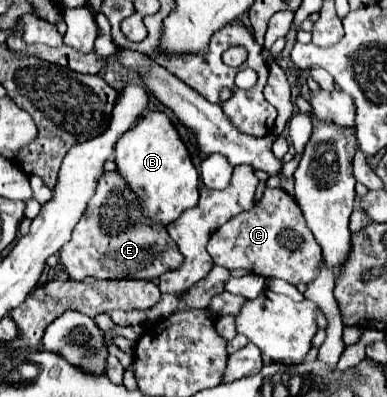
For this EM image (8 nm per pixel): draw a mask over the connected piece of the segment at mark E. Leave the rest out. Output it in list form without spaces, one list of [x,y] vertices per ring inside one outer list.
[[[117,170],[103,174],[103,180],[99,180],[99,188],[95,196],[89,200],[83,218],[73,230],[73,238],[59,250],[59,264],[69,274],[69,278],[83,280],[85,276],[95,276],[95,278],[109,278],[109,280],[115,278],[151,280],[151,278],[159,278],[165,272],[177,270],[183,264],[183,254],[179,252],[177,242],[167,234],[167,228],[163,228],[163,224],[157,224],[149,216],[143,216],[141,200],[123,180],[125,178]]]

